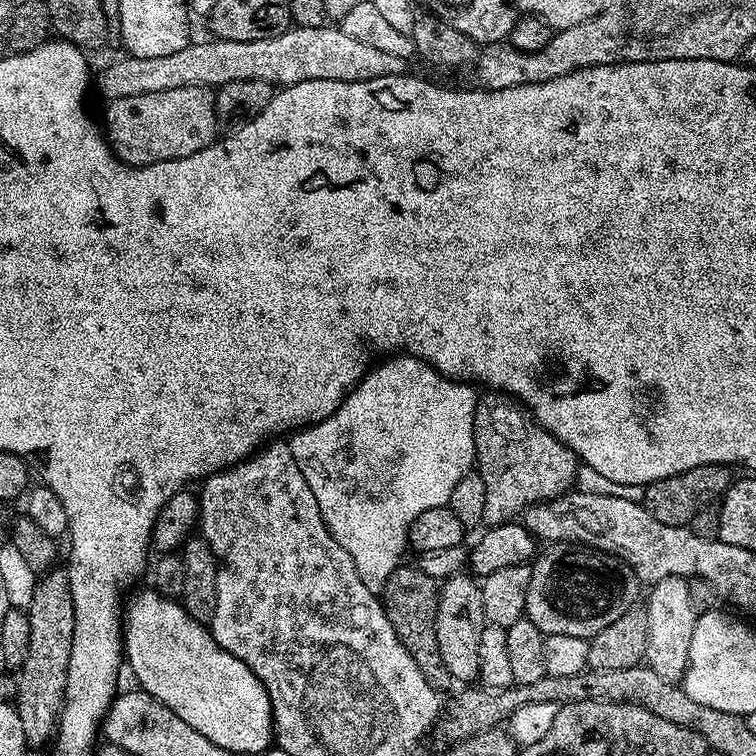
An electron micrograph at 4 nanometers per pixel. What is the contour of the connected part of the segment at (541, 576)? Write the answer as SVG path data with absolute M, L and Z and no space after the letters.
M564 542L552 546L549 552L541 551L531 565L530 586L526 590L524 615L545 636L550 634L570 634L570 638L582 638L591 641L610 622L618 622L641 599L642 585L632 568L626 567L623 560L608 552L599 552L597 548L585 548L583 544Z

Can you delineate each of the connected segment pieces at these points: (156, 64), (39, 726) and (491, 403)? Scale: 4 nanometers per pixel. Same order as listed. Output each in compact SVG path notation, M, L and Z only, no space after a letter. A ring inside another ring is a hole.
M293 26L274 38L258 38L254 42L209 39L209 44L190 42L178 54L130 56L112 64L100 76L100 92L105 101L130 98L134 94L154 94L158 90L174 90L177 86L202 86L213 90L226 82L261 80L273 86L287 86L307 80L362 82L370 78L402 76L409 71L408 60L398 58L350 38L338 26L302 28Z
M49 570L36 581L34 598L26 610L30 622L30 646L24 665L18 670L20 685L14 688L14 703L29 749L51 741L58 731L64 687L70 666L70 646L74 638L74 602L67 571Z
M488 390L477 399L474 446L474 464L482 482L486 482L485 525L515 521L531 504L563 496L575 485L577 456L546 431L523 404L503 392Z

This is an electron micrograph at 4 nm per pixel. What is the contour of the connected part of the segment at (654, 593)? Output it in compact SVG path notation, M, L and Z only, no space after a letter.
M682 576L662 578L662 582L651 585L646 592L646 611L648 614L648 654L647 667L662 678L673 682L684 679L684 671L690 664L690 642L694 638L696 612L690 602L690 591L687 579Z

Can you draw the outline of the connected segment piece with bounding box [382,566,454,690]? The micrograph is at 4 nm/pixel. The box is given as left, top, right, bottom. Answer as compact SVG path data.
M401 566L390 574L382 593L382 603L386 618L390 618L390 626L394 626L394 634L406 646L410 658L422 670L426 682L437 690L453 687L454 681L450 670L446 670L446 662L442 662L442 654L438 654L438 634L436 633L436 598L438 595L437 581L431 580L419 566Z

